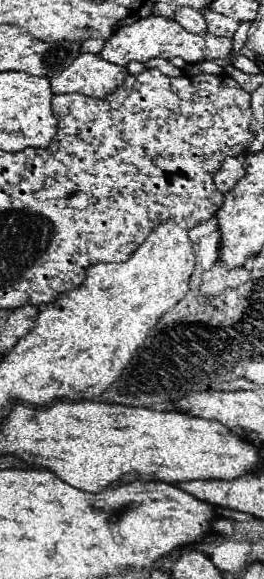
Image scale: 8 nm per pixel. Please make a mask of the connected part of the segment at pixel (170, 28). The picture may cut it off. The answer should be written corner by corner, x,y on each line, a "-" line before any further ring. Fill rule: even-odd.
141,17
139,21
121,27
105,45
103,59
115,63
115,65
127,65
131,61
139,61
145,63
151,57
181,57
187,63
195,63
195,61
203,61
207,59
205,55
205,37
197,35
197,33
189,33
185,31
175,19
171,17

